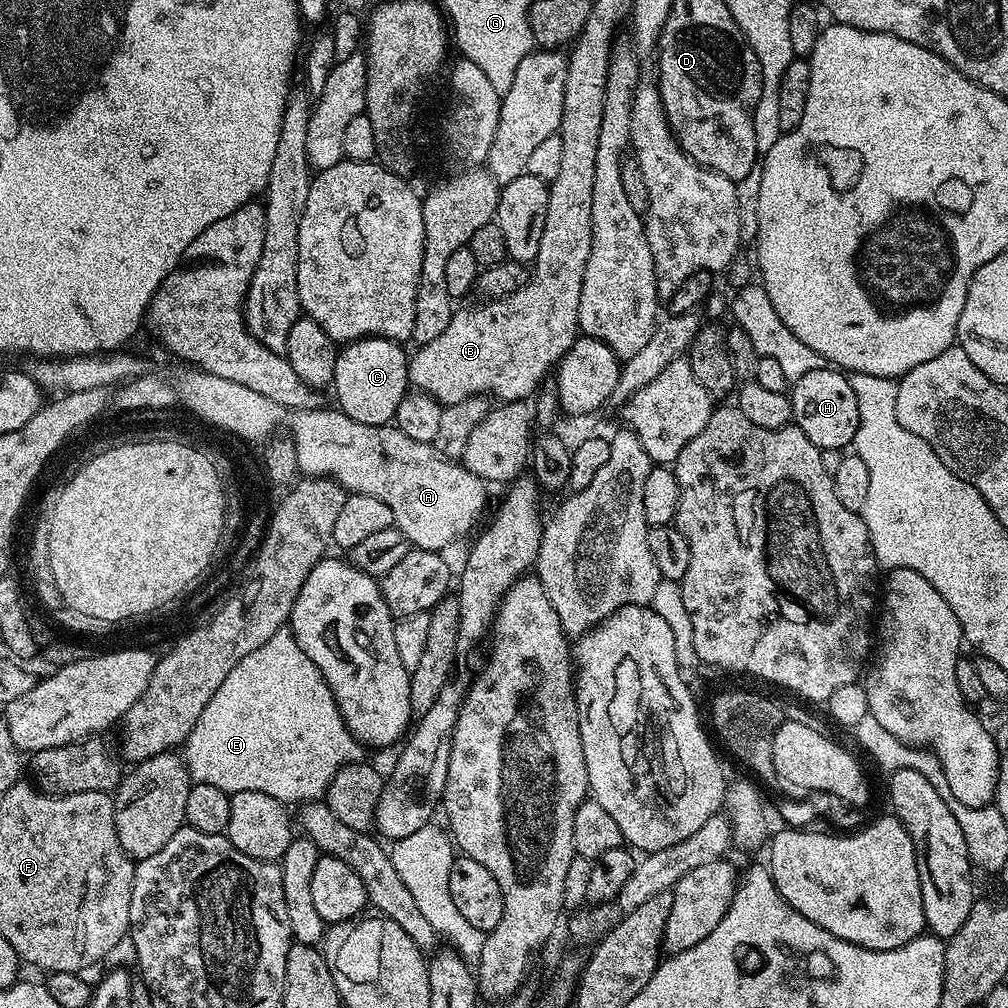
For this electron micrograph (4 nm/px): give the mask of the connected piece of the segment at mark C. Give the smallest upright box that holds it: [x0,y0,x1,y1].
[332,336,409,425]

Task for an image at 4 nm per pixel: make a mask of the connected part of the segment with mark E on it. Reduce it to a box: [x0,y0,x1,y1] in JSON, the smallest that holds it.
[182,626,366,806]

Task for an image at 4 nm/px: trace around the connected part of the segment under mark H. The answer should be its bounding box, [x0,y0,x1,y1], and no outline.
[790,366,860,450]

